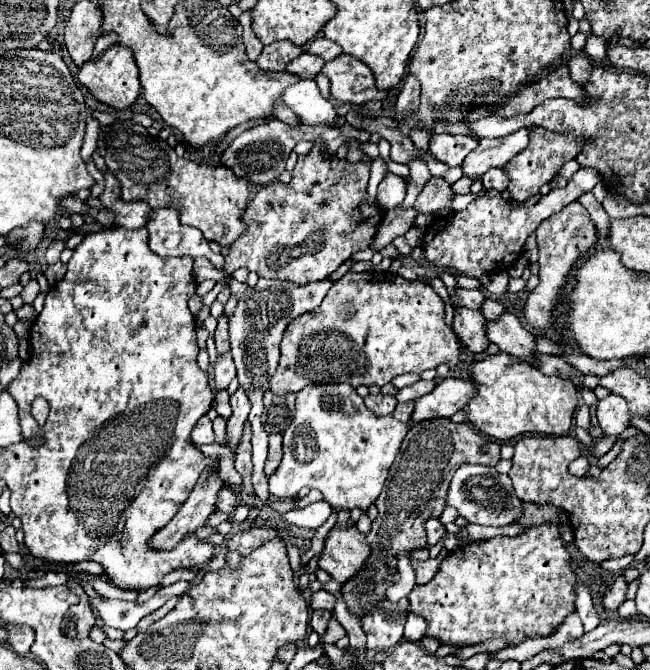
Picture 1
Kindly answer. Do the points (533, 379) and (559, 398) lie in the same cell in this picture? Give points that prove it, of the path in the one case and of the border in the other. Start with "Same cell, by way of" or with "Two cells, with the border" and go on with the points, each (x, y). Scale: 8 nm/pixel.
Same cell, by way of (548, 386)

